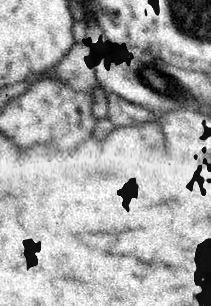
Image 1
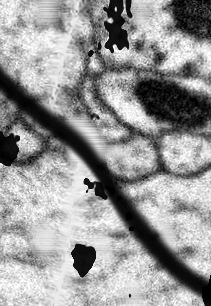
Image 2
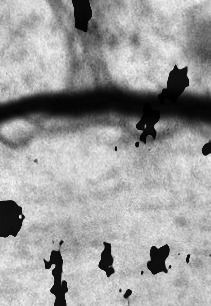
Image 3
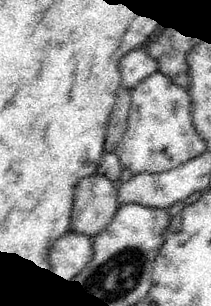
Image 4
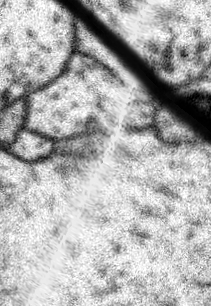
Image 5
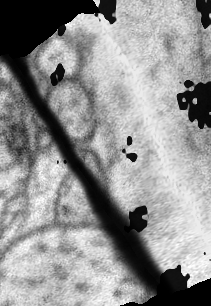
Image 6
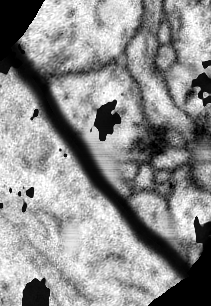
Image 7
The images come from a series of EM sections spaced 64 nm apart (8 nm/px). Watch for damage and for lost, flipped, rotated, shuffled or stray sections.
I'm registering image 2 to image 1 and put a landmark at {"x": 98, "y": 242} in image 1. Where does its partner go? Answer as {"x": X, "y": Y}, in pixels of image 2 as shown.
{"x": 101, "y": 224}

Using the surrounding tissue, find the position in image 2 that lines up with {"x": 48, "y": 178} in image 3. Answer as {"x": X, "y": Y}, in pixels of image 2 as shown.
{"x": 55, "y": 198}

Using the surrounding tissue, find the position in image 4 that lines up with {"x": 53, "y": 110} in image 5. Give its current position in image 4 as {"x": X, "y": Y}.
{"x": 158, "y": 102}

